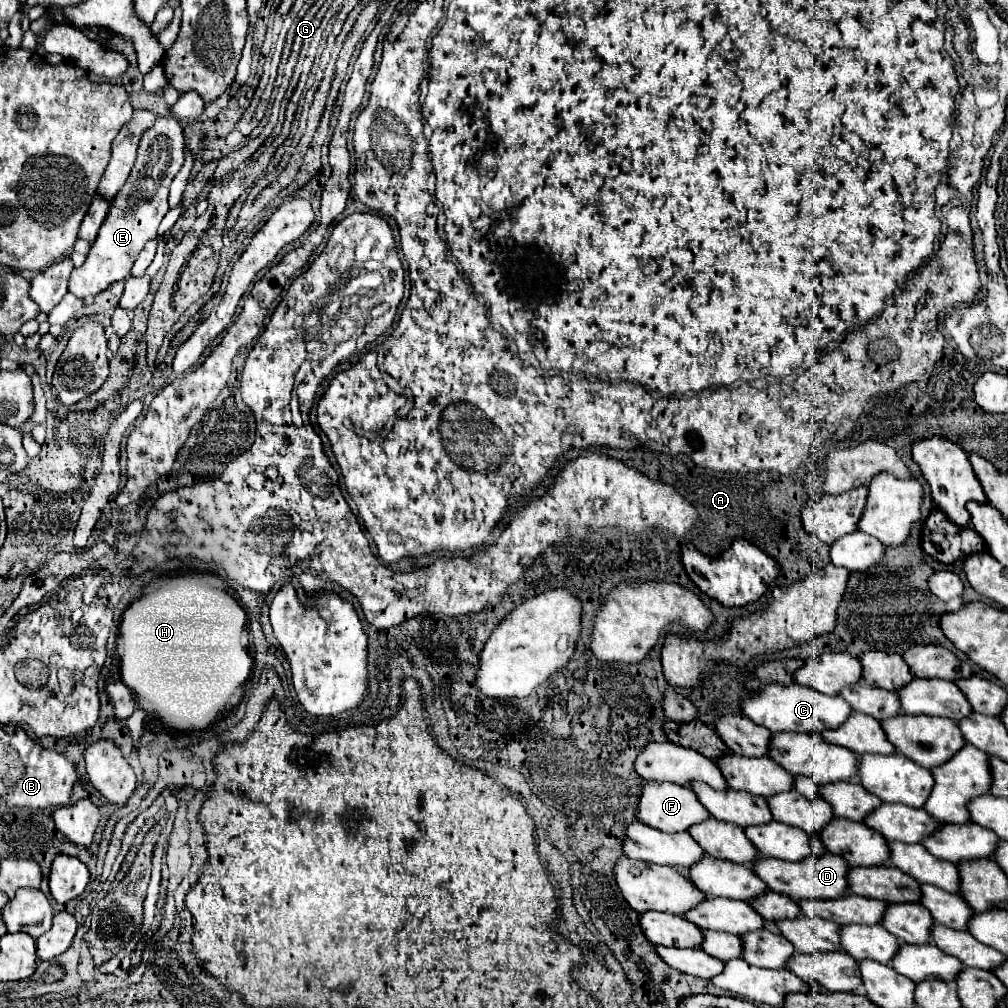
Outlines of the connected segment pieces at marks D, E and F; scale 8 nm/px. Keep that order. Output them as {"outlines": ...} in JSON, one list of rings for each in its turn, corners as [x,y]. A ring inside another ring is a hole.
{"outlines":[[[[812,854],[800,862],[788,862],[788,860],[780,860],[780,858],[760,856],[752,864],[752,872],[756,872],[756,876],[760,880],[764,880],[764,884],[770,890],[786,894],[796,902],[800,902],[804,898],[828,900],[828,898],[838,898],[848,892],[848,864],[844,858],[832,856],[832,854],[824,854],[824,856]]],[[[158,116],[154,126],[140,138],[138,156],[122,190],[110,204],[110,212],[98,230],[86,262],[70,274],[70,292],[78,298],[96,296],[112,282],[126,280],[148,240],[158,236],[158,224],[168,212],[168,188],[184,162],[184,134],[176,118]]],[[[642,780],[638,808],[636,808],[636,818],[642,824],[648,824],[662,832],[684,832],[686,828],[706,820],[708,816],[710,814],[704,810],[704,806],[700,804],[700,800],[694,796],[694,792],[690,788],[678,786],[678,784],[656,782],[656,780]]]]}

